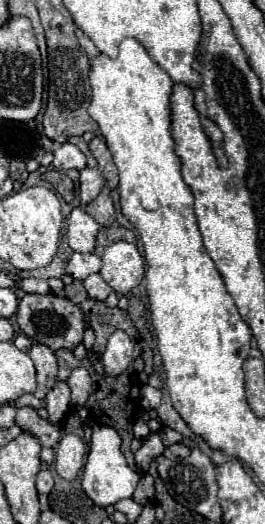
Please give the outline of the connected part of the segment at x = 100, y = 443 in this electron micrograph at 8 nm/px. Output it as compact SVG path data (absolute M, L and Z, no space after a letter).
M94 426L92 428L90 452L88 452L88 458L84 464L84 472L82 472L82 488L88 494L88 498L94 504L98 504L100 508L112 506L124 498L132 498L132 494L140 482L140 476L128 466L120 446L122 446L122 438L112 426Z

